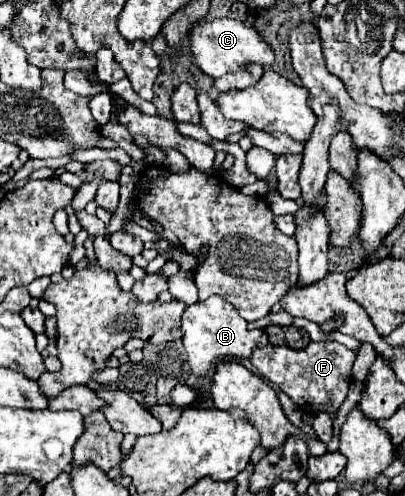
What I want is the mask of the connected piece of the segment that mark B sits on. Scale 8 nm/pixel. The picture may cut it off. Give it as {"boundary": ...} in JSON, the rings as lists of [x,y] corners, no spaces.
{"boundary":[[[210,296],[204,302],[188,306],[182,314],[180,328],[184,330],[182,342],[190,360],[190,368],[196,376],[204,376],[216,362],[230,358],[250,358],[252,350],[269,343],[265,330],[248,330],[248,322],[222,296]]]}

